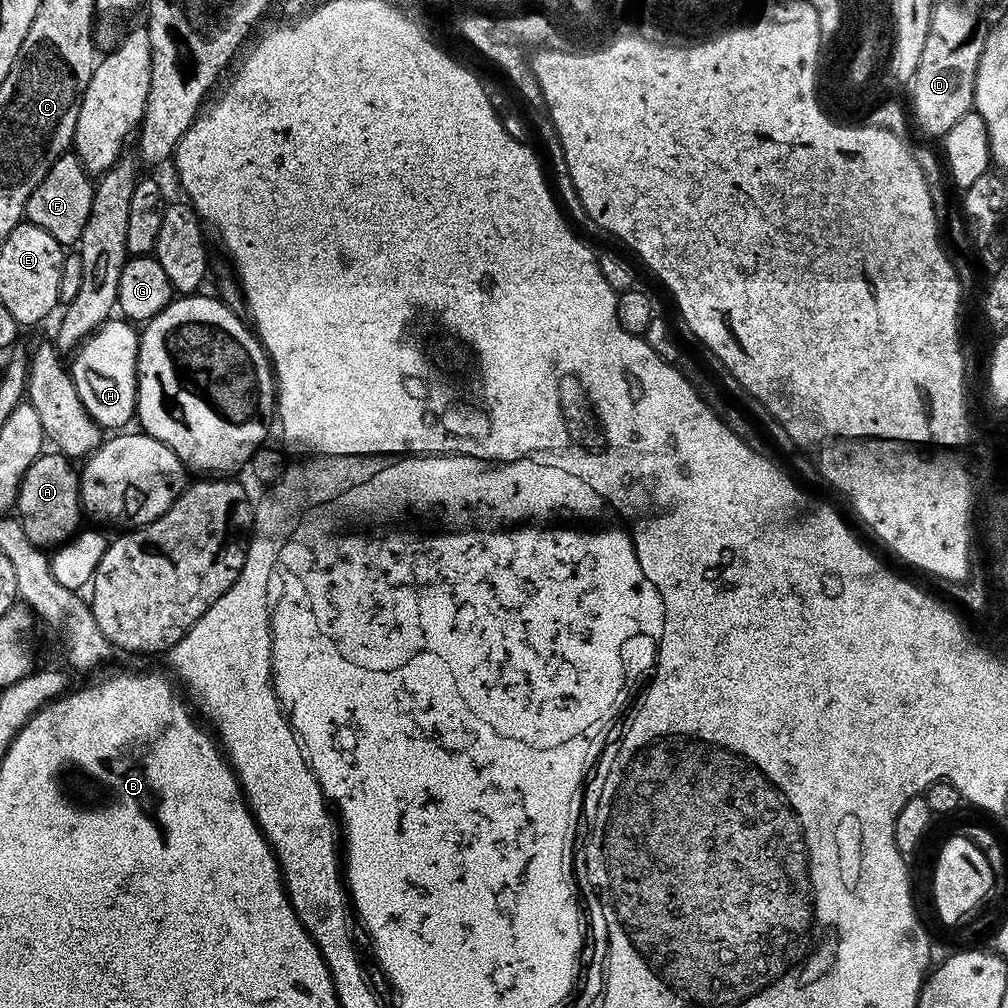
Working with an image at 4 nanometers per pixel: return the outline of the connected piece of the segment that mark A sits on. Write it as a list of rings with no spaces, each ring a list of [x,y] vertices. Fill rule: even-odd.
[[[48,450],[32,463],[22,478],[15,511],[21,526],[35,545],[59,546],[81,527],[80,478],[77,469],[72,469],[68,464],[71,464],[69,457]]]

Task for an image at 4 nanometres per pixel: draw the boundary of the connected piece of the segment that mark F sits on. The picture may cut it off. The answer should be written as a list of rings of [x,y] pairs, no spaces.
[[[75,154],[60,156],[54,166],[50,166],[46,178],[42,178],[34,194],[30,194],[26,209],[27,223],[42,226],[42,230],[54,234],[54,238],[58,238],[62,245],[75,245],[86,226],[86,218],[90,218],[93,187],[89,172],[80,164]]]

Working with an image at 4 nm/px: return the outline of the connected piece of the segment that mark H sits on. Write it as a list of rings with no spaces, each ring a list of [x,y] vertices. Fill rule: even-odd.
[[[110,318],[97,328],[70,360],[72,381],[82,406],[95,424],[104,430],[120,430],[133,423],[136,415],[136,363],[140,332],[123,318]],[[124,424],[124,425],[123,425]],[[112,428],[112,429],[108,429]]]

